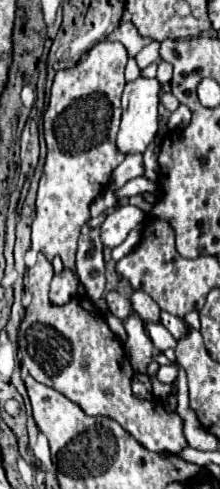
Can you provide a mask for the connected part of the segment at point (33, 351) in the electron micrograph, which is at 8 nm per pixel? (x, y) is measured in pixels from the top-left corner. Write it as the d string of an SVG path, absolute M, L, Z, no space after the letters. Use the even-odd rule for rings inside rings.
M38 253L36 267L30 273L32 299L26 307L18 339L18 357L24 369L38 383L48 385L78 403L88 415L112 417L150 451L180 453L186 449L188 441L182 431L184 423L180 415L176 411L166 411L162 399L140 399L132 393L134 371L124 371L124 345L110 331L102 313L96 311L86 297L72 299L62 307L48 301L52 273L52 263Z

